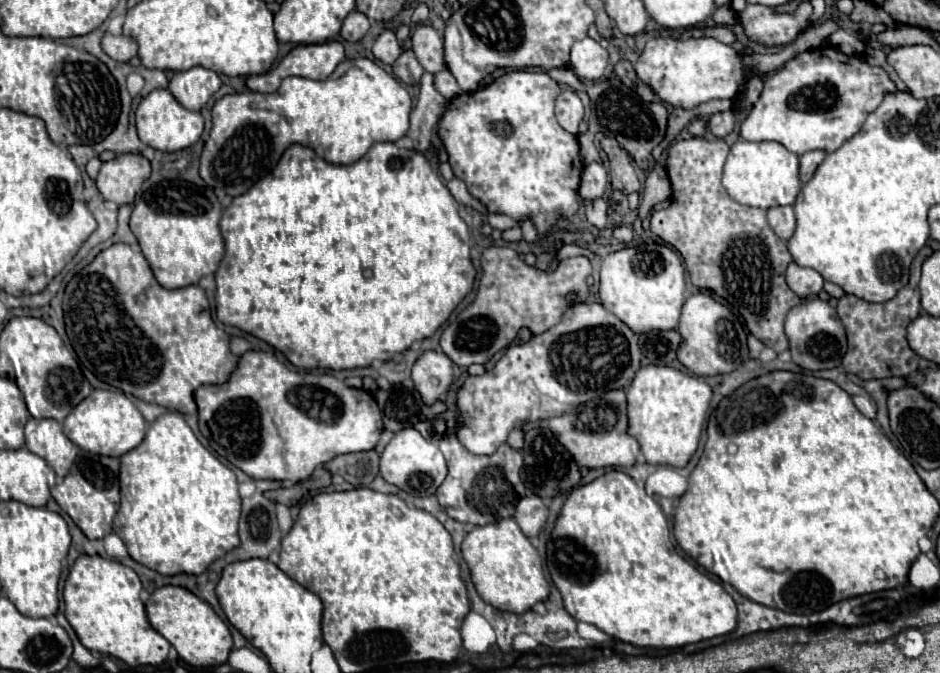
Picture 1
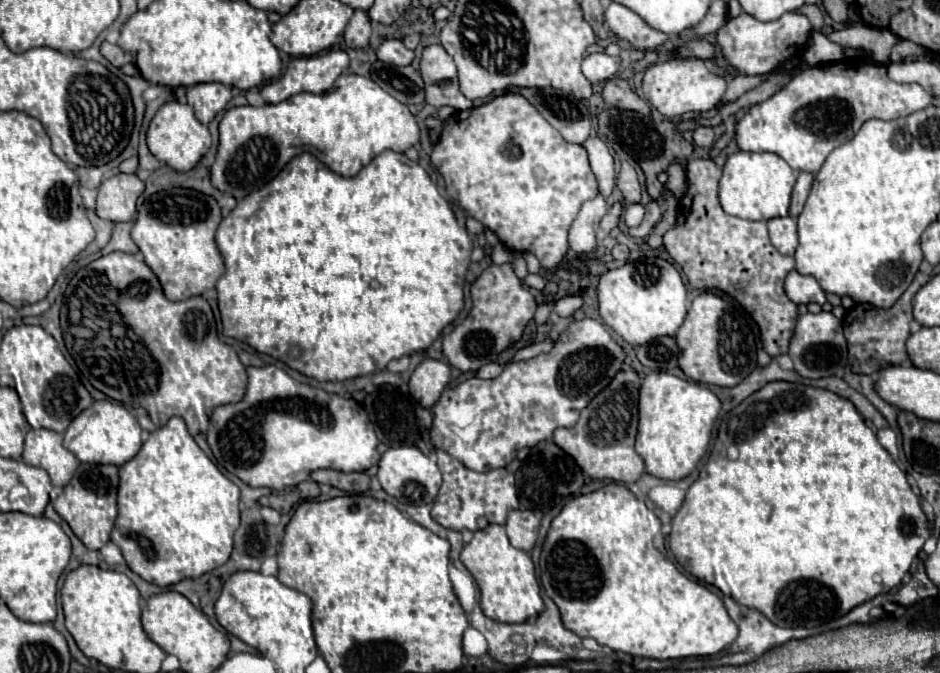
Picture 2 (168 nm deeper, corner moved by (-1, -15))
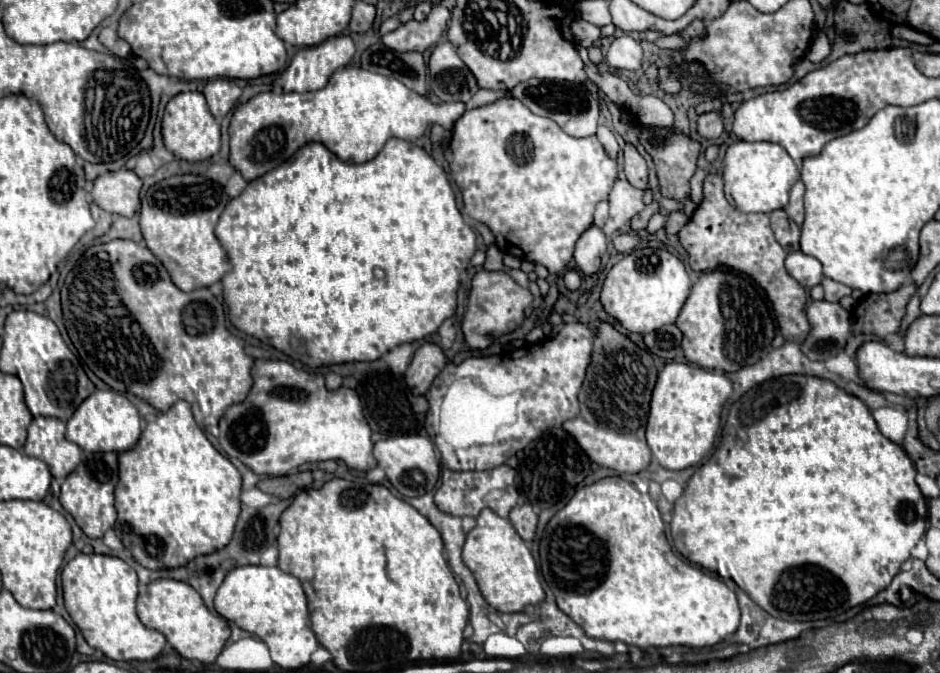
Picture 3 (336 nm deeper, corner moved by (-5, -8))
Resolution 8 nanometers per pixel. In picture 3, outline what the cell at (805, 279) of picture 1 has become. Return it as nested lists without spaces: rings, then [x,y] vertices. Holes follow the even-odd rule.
[[[802,251],[788,253],[786,269],[804,289],[812,289],[814,285],[822,283],[822,263],[810,255],[804,255]]]

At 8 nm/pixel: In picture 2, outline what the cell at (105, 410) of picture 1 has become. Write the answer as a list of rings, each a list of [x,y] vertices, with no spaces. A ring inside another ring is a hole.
[[[96,400],[90,408],[80,412],[64,432],[64,446],[74,452],[80,462],[122,466],[138,454],[142,446],[142,428],[138,420],[118,402]]]

